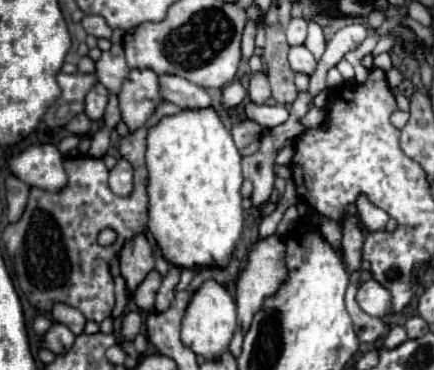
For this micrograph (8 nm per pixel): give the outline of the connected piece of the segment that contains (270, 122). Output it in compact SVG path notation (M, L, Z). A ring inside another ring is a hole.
M246 102L242 106L244 114L254 120L254 122L260 122L268 128L272 126L278 126L278 124L284 124L288 120L288 110L278 104L278 106L266 106L266 104L254 104L254 102Z

